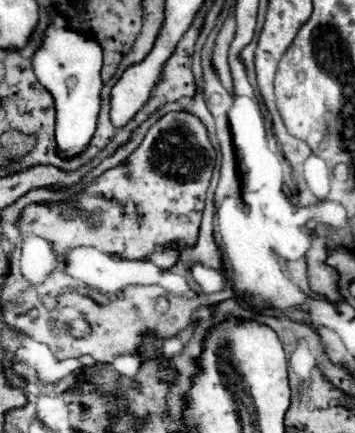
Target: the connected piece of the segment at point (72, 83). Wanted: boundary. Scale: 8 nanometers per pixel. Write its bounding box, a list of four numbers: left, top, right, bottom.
[34,21,102,159]

